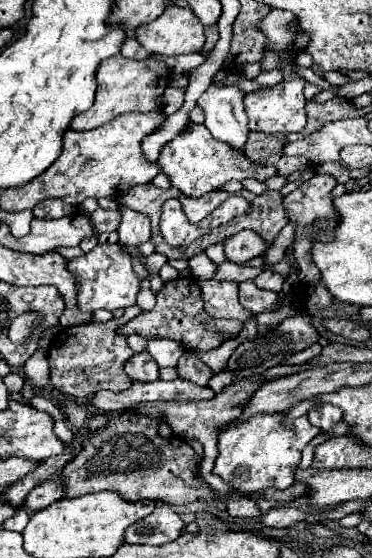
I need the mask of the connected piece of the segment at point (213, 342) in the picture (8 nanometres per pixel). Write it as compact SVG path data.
M176 278L172 282L166 282L164 288L156 294L156 306L150 312L142 312L124 326L120 326L116 332L122 336L128 334L140 334L144 338L160 336L160 338L174 338L180 340L188 348L198 348L202 352L212 350L222 344L222 336L236 336L242 330L242 322L234 320L214 320L204 312L198 280L196 278Z

